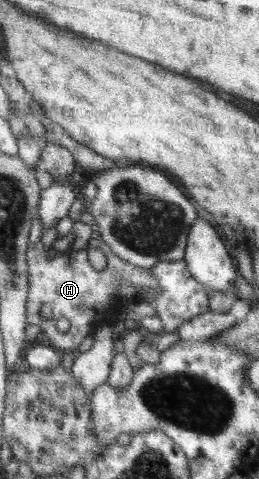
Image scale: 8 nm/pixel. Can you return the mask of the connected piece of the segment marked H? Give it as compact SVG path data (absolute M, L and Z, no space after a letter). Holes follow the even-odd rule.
M91 238L86 248L67 251L56 251L51 258L48 257L47 248L42 241L28 246L27 259L30 274L27 315L30 324L40 326L44 331L44 342L62 352L76 352L78 346L88 334L93 334L96 328L104 323L117 324L117 319L110 314L115 314L122 303L119 300L120 281L125 278L136 288L136 294L129 303L138 303L154 298L154 293L159 284L157 278L147 269L131 265L129 262L118 258L111 248L101 238ZM100 248L107 258L104 269L96 271L88 261L88 250ZM59 318L66 318L70 328L66 332L58 331L56 322Z

